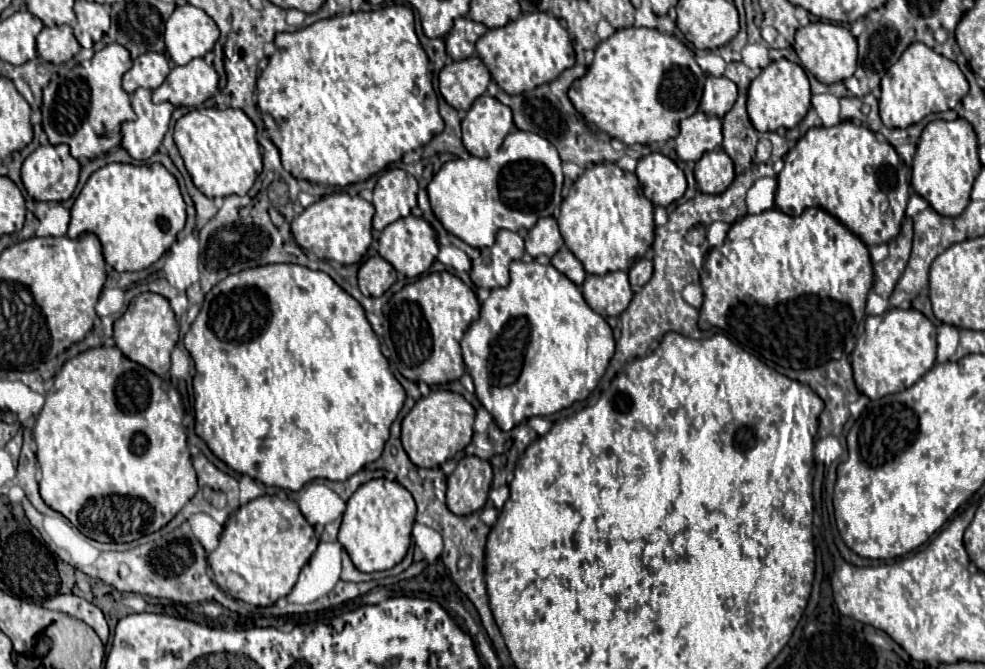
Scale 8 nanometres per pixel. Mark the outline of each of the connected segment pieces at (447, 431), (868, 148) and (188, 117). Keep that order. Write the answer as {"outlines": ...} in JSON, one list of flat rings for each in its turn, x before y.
{"outlines":[[[450,390,430,392,426,398,420,398,408,416,402,420,402,446,410,460,420,468,434,468,454,458,456,452,464,450,472,440,474,408,464,396]],[[840,122,832,128,810,128,796,146,786,154,784,168,776,176,776,208,784,214,798,216,804,208,818,206,838,218,852,234,856,234,866,246,886,244,894,236,898,236,904,210,910,198,910,170,898,156,898,152,888,144,880,142,872,130,866,130,854,122]],[[192,110,176,122,174,142,182,160,186,162,186,170,192,176,194,186,210,198,224,198,230,194,244,196,262,172,262,154,256,142,256,126,242,110]]]}

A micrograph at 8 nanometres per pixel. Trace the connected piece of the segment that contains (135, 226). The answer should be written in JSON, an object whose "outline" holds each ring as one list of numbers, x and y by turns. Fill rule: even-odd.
{"outline":[[106,164,96,170,84,184,80,196,72,206,72,220,68,226,68,238,78,238,84,232,94,232,104,248,106,262,118,272,136,272,154,264,166,248,176,240,176,234,184,228,186,204,182,200,176,178,162,164]]}

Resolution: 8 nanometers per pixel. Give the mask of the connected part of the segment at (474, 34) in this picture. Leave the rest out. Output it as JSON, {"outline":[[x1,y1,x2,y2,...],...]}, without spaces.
{"outline":[[470,18,454,20,450,34,446,36,446,52,452,60,464,60,474,54,476,40,486,32,484,24,478,24]]}

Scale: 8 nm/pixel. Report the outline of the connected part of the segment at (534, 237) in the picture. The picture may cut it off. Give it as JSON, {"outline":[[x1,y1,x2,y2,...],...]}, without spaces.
{"outline":[[542,218,538,220,538,224,534,228,528,230,526,234,526,252,536,258,540,254,552,258,554,252,558,252,558,248,564,244,558,224,554,218]]}

